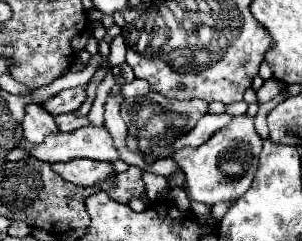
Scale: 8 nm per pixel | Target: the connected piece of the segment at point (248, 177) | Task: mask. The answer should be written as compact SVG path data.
M235 116L229 128L221 128L221 132L215 132L199 148L183 148L181 152L175 152L171 158L183 168L187 176L185 190L189 198L213 206L217 202L233 202L251 188L257 174L261 146L263 140L255 132L253 120L249 120L247 116Z

